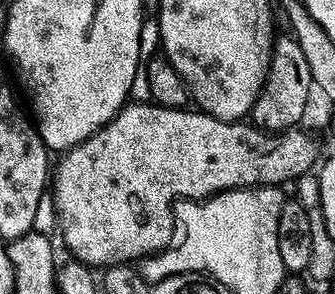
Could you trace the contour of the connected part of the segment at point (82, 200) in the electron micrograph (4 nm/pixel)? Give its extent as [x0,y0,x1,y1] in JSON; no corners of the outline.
[52,105,318,267]

